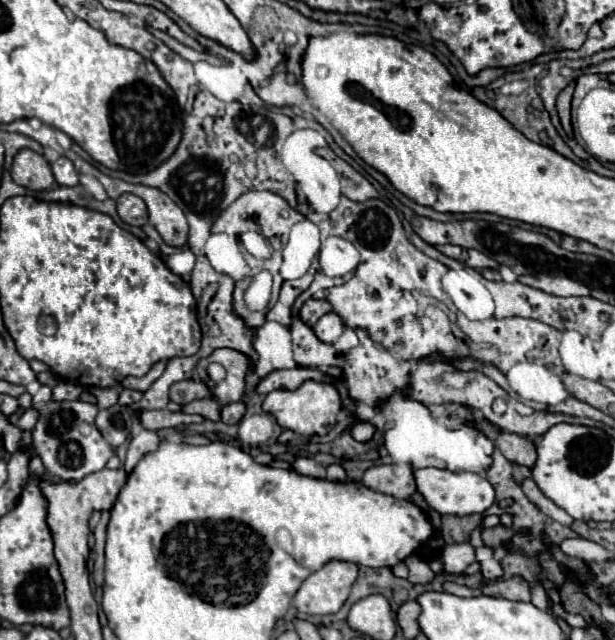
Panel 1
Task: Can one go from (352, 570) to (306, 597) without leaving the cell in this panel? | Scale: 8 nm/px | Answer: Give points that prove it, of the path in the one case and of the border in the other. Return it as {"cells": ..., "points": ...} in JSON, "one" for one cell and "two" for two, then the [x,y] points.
{"cells":"one","points":[[305,595]]}

